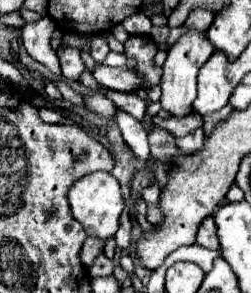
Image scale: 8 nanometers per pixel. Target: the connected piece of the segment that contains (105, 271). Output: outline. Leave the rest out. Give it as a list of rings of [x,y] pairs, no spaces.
[[[99,256],[93,266],[89,268],[89,274],[91,276],[113,276],[113,270],[115,270],[115,262],[105,258],[105,256]]]

